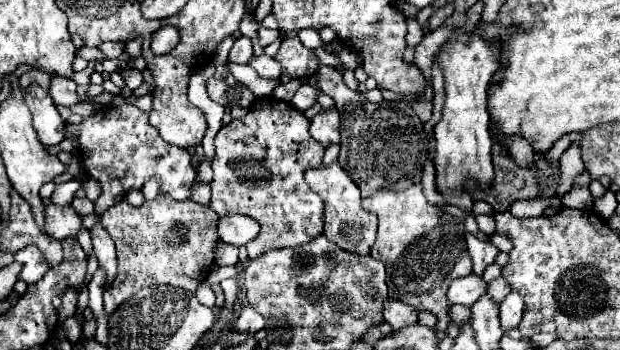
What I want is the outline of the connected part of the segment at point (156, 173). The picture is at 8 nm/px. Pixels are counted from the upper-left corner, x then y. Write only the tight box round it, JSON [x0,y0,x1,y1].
[65,103,197,215]

